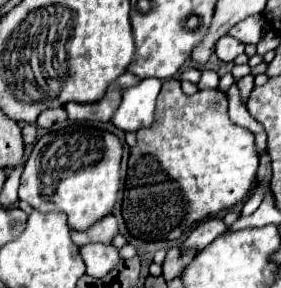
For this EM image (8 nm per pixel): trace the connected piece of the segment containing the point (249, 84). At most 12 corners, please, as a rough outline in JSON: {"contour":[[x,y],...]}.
{"contour":[[247,74],[237,82],[241,102],[247,104],[253,90],[253,76]]}

